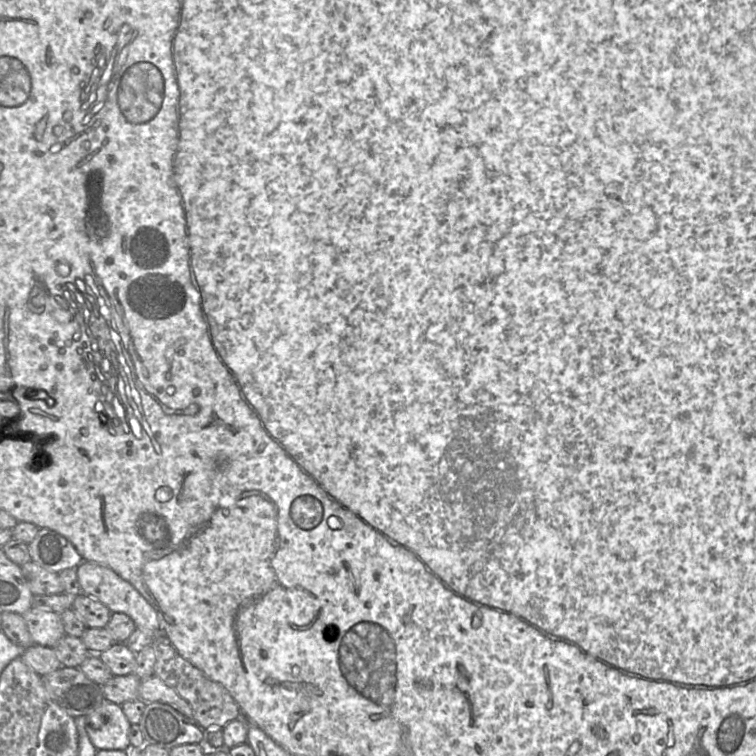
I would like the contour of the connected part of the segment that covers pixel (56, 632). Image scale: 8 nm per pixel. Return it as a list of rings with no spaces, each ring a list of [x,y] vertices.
[[[32,607],[21,615],[26,621],[34,645],[54,647],[66,635],[59,613]]]

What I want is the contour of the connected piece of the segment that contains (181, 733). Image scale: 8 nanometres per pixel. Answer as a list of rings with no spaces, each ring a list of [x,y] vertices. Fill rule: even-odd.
[[[147,703],[138,725],[145,744],[169,751],[183,744],[205,742],[206,731],[193,719],[188,719],[168,704]]]

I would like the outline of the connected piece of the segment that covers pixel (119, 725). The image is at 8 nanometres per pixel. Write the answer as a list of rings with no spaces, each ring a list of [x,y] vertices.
[[[105,700],[86,716],[86,731],[98,750],[123,750],[130,752],[131,724],[120,705]]]

